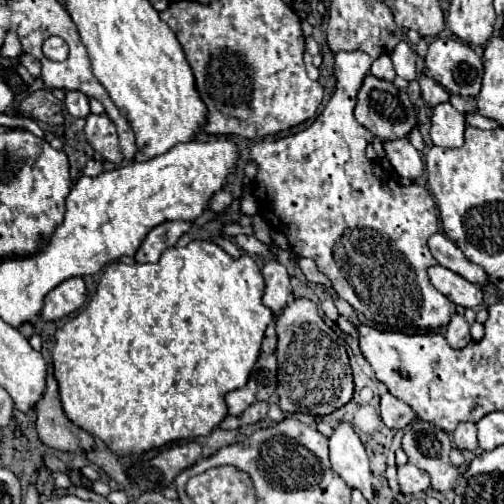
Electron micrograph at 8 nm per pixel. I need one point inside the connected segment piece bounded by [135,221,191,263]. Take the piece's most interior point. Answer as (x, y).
(165, 235)

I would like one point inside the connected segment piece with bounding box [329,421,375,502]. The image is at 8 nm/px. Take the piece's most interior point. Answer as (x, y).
(348, 456)

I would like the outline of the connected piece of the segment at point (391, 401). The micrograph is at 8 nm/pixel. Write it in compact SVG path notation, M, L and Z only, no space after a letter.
M385 393L381 397L381 417L383 417L383 423L387 427L403 429L405 425L409 425L413 421L415 413L413 413L413 409L407 403L403 403L397 397Z

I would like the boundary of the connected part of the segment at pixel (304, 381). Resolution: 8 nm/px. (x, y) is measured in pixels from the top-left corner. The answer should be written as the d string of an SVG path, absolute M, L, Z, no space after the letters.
M293 299L275 315L277 327L277 359L279 359L279 377L277 377L277 395L279 407L283 411L327 415L343 407L353 397L353 377L343 347L341 337L325 325L317 313L317 305L309 299Z

